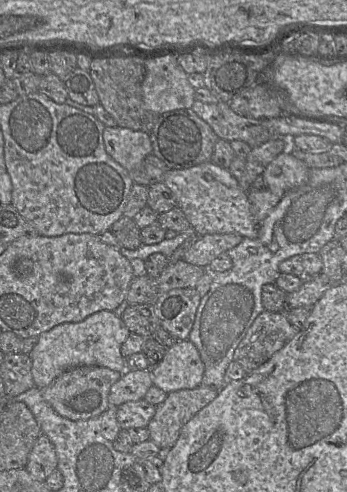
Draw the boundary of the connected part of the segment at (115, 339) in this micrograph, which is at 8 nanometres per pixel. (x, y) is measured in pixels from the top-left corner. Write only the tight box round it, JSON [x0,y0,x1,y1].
[29,310,130,387]

